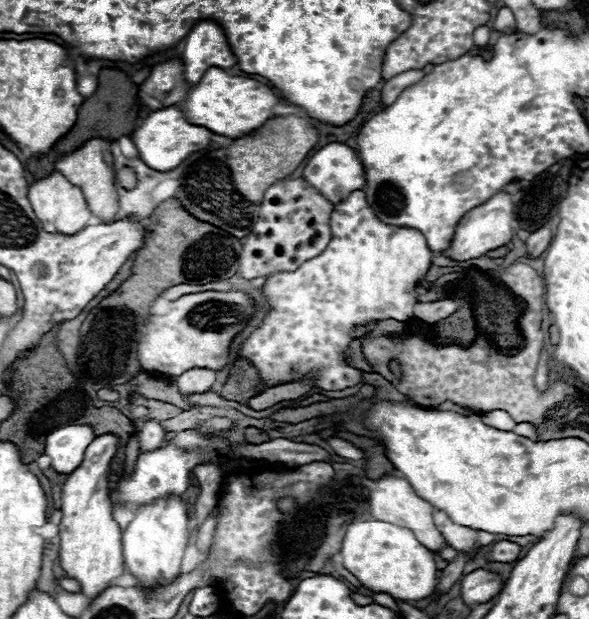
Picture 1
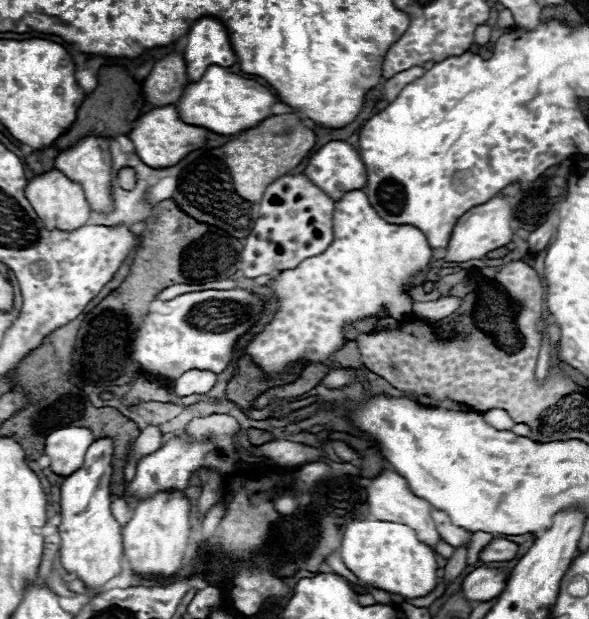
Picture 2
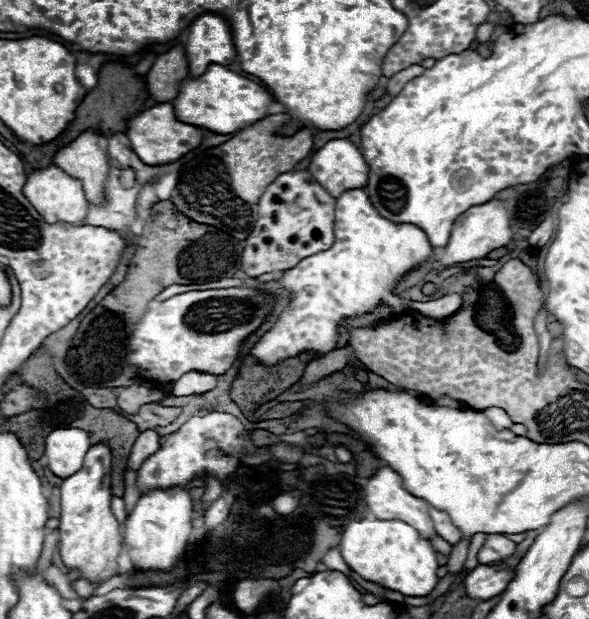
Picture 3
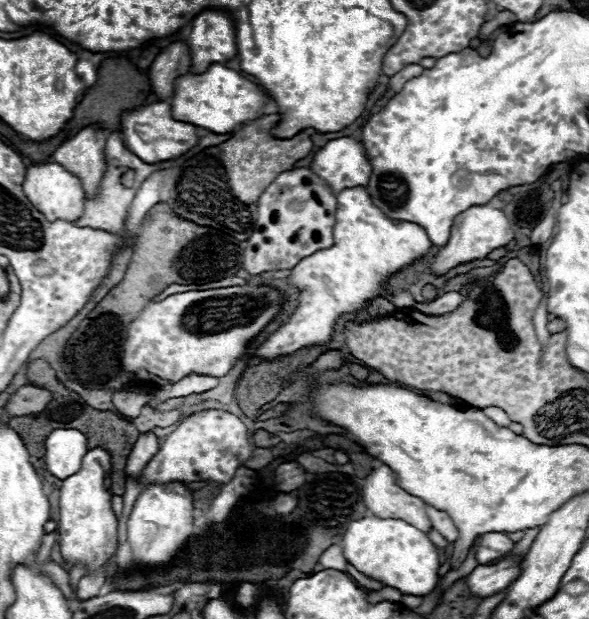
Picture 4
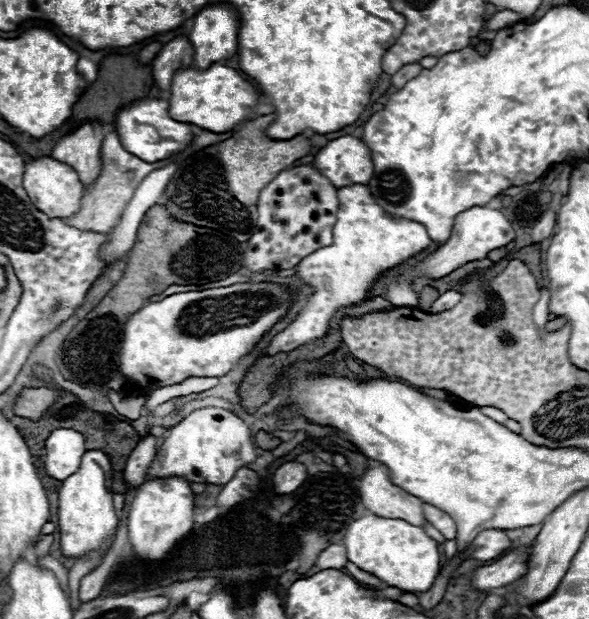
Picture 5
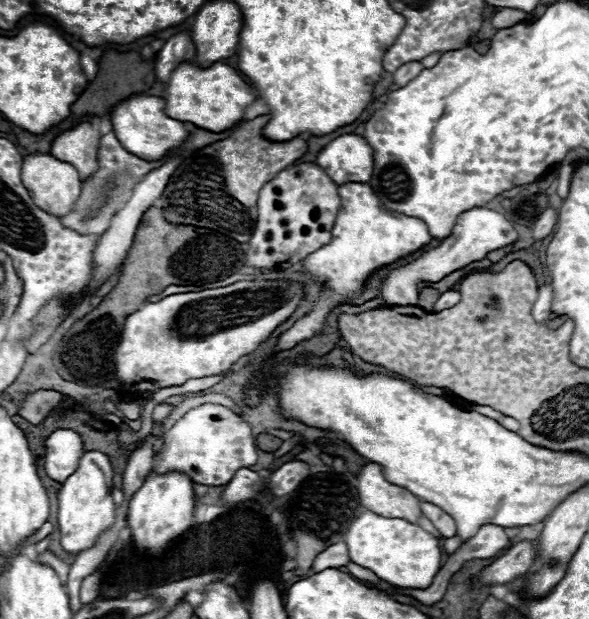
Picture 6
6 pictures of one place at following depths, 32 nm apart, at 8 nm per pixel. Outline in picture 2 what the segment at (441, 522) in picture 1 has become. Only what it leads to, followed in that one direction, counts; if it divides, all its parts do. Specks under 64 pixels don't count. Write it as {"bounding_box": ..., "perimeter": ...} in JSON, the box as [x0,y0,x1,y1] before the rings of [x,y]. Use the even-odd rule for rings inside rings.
{"bounding_box":[432,508,472,548],"perimeter":[[[432,508],[432,520],[436,522],[438,534],[440,534],[450,546],[456,548],[456,546],[460,546],[460,544],[470,544],[472,534],[468,534],[466,530],[460,530],[458,526],[454,526],[454,524],[450,522],[450,518],[448,518],[446,512]]]}

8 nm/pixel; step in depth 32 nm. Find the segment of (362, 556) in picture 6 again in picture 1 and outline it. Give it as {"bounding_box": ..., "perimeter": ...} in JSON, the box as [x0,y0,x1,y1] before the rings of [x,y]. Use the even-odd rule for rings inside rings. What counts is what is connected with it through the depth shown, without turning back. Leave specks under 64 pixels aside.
{"bounding_box":[340,520,436,602],"perimeter":[[[366,520],[348,526],[340,548],[340,562],[352,572],[360,584],[374,592],[386,592],[392,598],[410,602],[430,596],[436,588],[436,562],[434,552],[420,544],[410,528]]]}

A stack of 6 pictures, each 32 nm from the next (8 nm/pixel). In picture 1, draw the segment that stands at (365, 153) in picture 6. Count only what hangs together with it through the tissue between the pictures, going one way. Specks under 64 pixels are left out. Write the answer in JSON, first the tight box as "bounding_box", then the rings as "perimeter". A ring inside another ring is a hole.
{"bounding_box":[302,142,366,204],"perimeter":[[[330,142],[320,148],[308,160],[302,176],[332,204],[342,202],[352,190],[362,190],[366,184],[366,172],[358,154],[342,142]]]}

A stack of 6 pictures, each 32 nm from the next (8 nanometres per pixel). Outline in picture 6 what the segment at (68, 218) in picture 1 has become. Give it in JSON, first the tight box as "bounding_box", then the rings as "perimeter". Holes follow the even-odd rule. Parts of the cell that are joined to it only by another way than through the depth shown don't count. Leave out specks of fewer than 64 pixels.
{"bounding_box":[22,154,82,216],"perimeter":[[[28,154],[28,156],[24,156],[22,182],[28,188],[28,192],[32,194],[32,200],[36,202],[36,206],[40,206],[42,210],[56,214],[56,216],[64,216],[72,210],[76,198],[80,196],[80,188],[82,188],[82,182],[80,182],[76,168],[68,162],[54,158],[52,154]]]}

